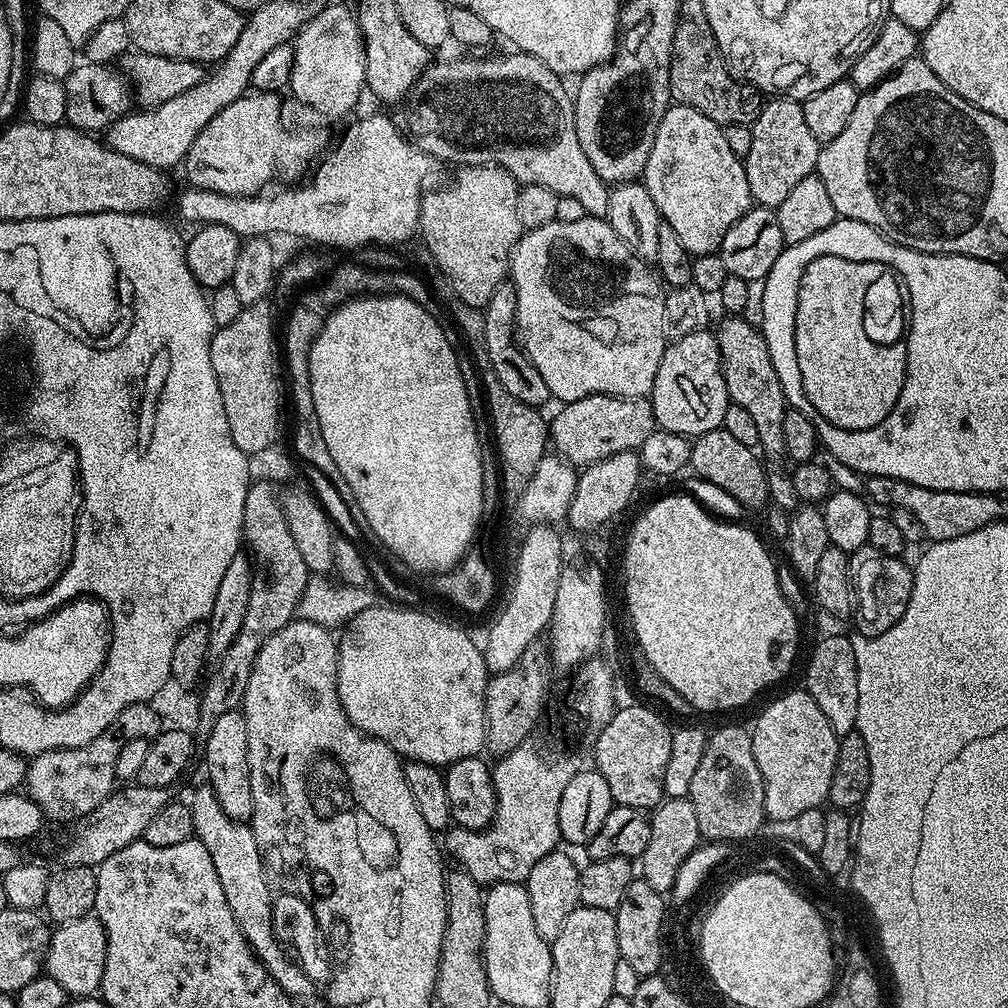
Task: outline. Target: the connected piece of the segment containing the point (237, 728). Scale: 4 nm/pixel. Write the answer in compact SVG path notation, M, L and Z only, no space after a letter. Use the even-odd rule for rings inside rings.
M243 711L227 712L214 722L214 726L207 729L208 741L204 744L204 764L208 767L207 783L211 784L222 811L231 820L248 822L252 819L254 810L254 794L250 790L250 770L248 769L248 735L246 734L246 718Z

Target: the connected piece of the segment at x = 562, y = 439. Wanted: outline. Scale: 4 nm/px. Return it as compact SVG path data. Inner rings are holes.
M588 395L570 404L564 404L561 409L550 422L550 444L551 447L552 444L556 447L553 448L555 455L580 470L594 462L602 462L614 454L636 452L642 446L642 442L646 442L646 438L650 438L650 434L657 431L652 402L647 397Z

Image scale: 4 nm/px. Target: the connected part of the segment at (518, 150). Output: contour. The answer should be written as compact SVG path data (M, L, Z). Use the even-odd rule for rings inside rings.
M519 50L509 51L509 56L492 56L489 60L440 60L429 63L419 78L416 79L416 85L412 87L411 92L406 97L408 109L404 112L404 124L407 135L413 144L420 148L427 156L432 157L433 161L449 160L455 166L464 166L469 164L491 164L502 170L509 172L516 180L517 185L533 184L534 186L546 186L546 190L554 190L556 196L565 196L574 198L584 207L585 213L590 216L601 218L608 215L608 193L609 185L605 184L604 179L590 166L590 158L586 158L586 150L582 150L582 142L578 142L578 130L576 129L576 109L574 107L573 97L566 89L560 85L561 77L550 70L538 58L527 56Z

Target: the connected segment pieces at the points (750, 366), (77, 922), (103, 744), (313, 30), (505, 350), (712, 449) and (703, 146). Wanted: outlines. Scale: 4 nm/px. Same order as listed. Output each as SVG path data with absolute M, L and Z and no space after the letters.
M732 314L724 319L728 320L722 321L715 333L720 347L720 370L726 378L729 401L742 406L742 410L752 415L758 425L759 451L772 460L783 461L788 455L786 438L782 438L786 401L782 382L778 382L778 370L774 370L770 350L764 341L764 333L757 325L746 322L743 315Z
M95 915L74 918L51 929L46 953L46 974L72 998L88 998L99 989L108 953L106 930Z
M149 703L126 706L126 710L122 710L122 714L118 714L118 718L112 723L111 730L103 732L98 738L94 738L94 742L90 742L86 746L78 746L77 748L50 750L49 752L40 753L39 756L31 757L30 763L27 765L26 794L42 810L45 821L78 821L83 816L88 816L90 810L97 808L106 797L112 795L114 791L114 762L118 758L118 750L122 741L151 741L159 736L161 731L162 723L160 718Z
M332 4L313 15L296 33L292 49L292 73L288 88L300 104L313 108L320 116L336 120L360 100L366 88L366 50L353 9Z
M505 282L490 294L488 303L484 305L484 348L488 356L487 367L497 375L499 382L519 402L526 403L531 408L539 409L550 400L546 382L542 382L542 374L534 370L534 362L518 343L516 335L516 291L511 282Z
M722 426L692 440L691 471L696 471L706 483L721 488L726 495L733 496L748 508L763 509L769 503L768 472L759 459L761 457L753 449L742 446L742 442L734 439Z
M678 103L666 110L658 134L654 134L642 183L658 206L661 221L678 234L678 242L693 257L719 253L726 230L754 204L744 162L730 150L723 127L706 114Z

